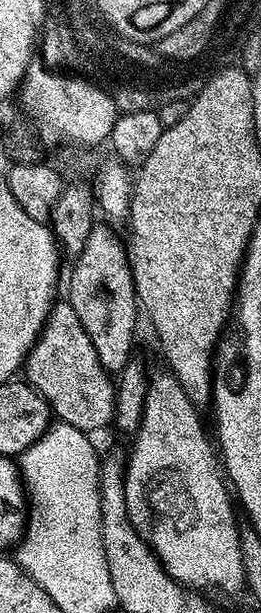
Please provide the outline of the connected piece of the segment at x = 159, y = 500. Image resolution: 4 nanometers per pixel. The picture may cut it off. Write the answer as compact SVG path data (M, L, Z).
M170 372L162 373L150 375L141 424L133 435L135 447L131 450L131 460L129 458L125 464L123 495L127 515L135 531L159 557L170 578L195 592L220 590L223 594L235 594L245 586L239 543L241 528L235 524L235 512L229 502L231 494L221 458L209 437L208 427L206 430L199 419L200 407L193 405L189 396L185 396L185 388L181 388Z

